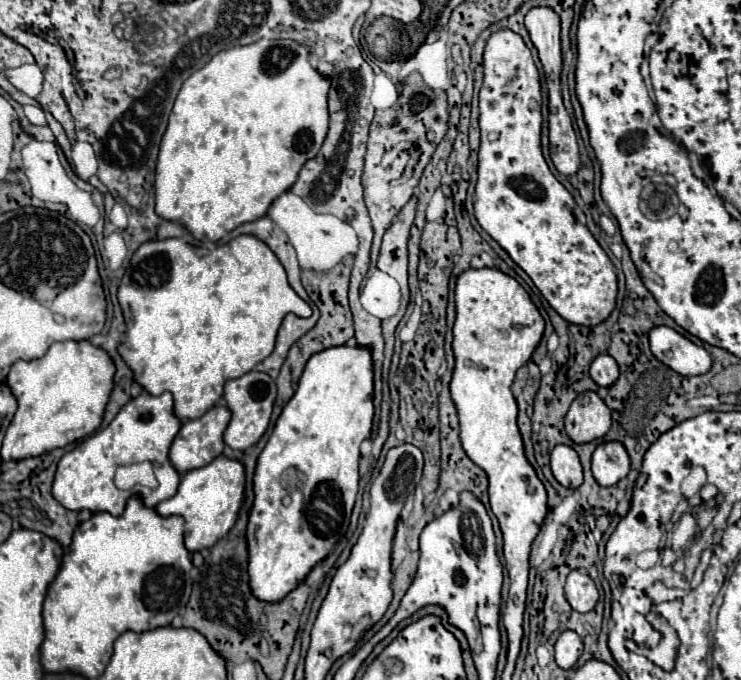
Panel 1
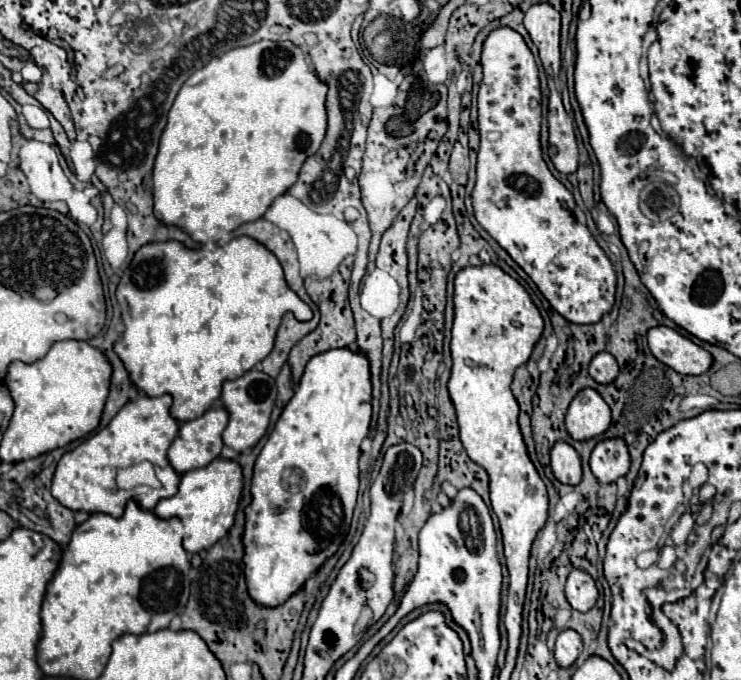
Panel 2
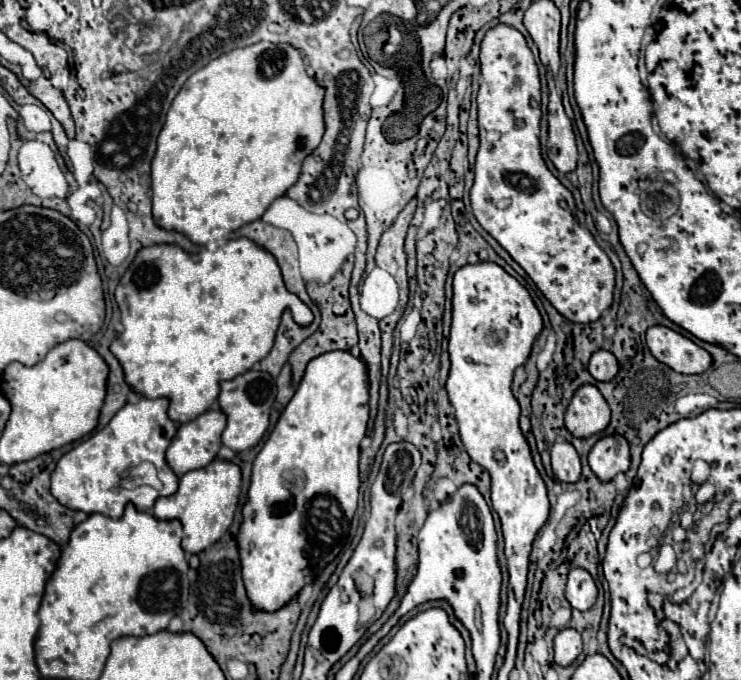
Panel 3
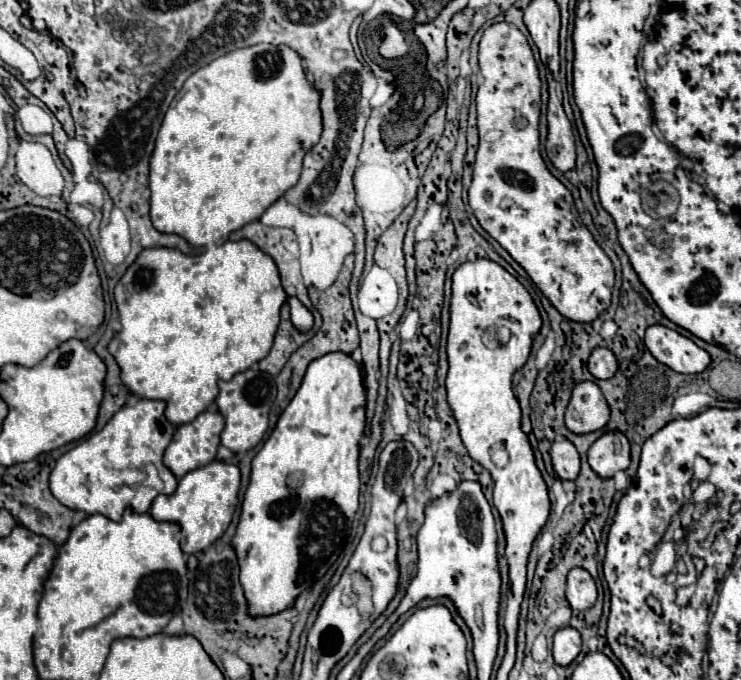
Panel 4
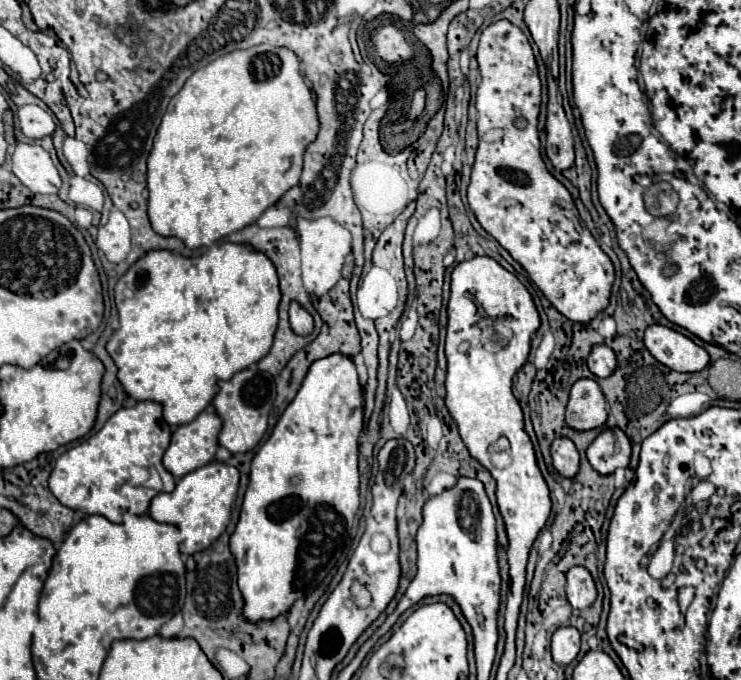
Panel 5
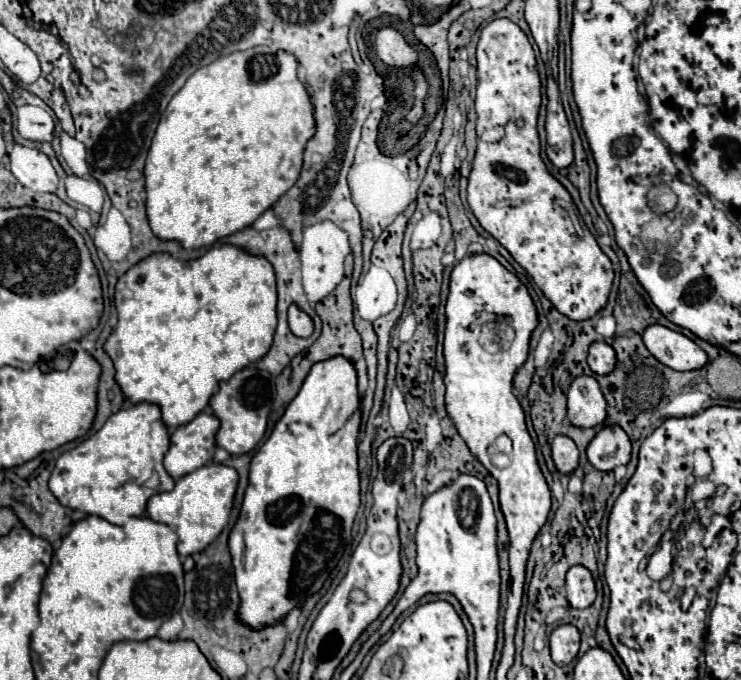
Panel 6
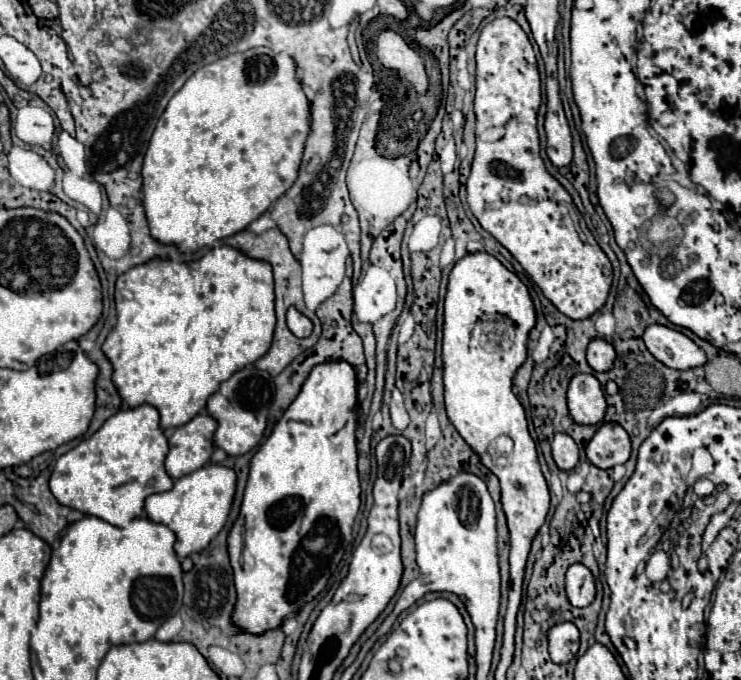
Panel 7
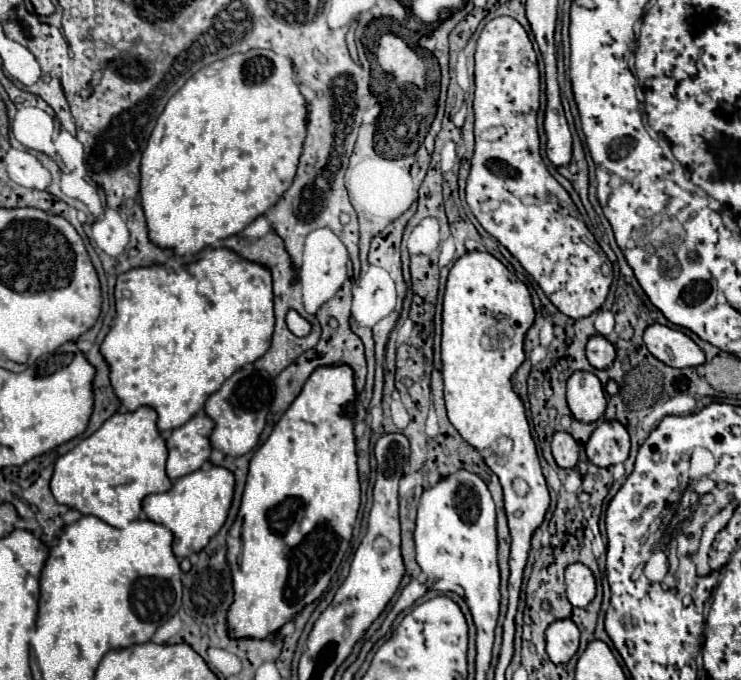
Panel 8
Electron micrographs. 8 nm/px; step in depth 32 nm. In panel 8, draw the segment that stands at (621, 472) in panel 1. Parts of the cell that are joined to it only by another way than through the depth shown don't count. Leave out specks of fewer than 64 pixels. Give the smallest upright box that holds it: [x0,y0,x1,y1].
[586,420,630,468]

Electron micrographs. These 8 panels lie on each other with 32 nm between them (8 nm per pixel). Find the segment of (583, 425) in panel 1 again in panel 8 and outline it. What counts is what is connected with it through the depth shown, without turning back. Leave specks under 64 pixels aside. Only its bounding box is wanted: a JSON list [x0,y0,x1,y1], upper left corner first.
[568,372,606,422]

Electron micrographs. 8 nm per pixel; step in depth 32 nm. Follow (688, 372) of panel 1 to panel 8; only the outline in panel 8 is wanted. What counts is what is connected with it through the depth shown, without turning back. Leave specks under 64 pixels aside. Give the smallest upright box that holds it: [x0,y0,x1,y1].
[644,324,706,368]

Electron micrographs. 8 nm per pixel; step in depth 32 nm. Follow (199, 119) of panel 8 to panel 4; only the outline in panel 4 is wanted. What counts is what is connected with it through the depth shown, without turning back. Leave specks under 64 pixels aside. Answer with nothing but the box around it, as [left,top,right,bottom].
[150,44,322,246]

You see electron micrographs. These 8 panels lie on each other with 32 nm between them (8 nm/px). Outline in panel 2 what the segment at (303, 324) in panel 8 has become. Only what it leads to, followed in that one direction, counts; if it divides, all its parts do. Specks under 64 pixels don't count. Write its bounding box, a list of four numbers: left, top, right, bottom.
[114,236,312,422]

